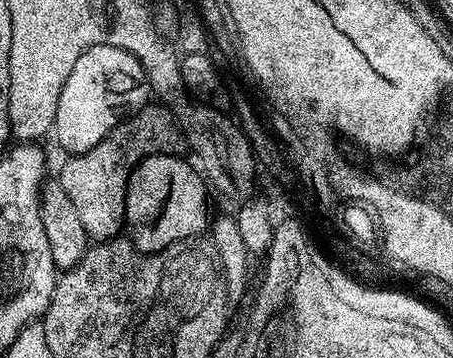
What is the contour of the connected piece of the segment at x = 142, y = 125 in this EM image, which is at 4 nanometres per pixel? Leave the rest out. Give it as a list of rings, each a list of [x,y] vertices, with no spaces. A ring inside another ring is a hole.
[[[158,106],[143,107],[134,117],[128,118],[119,126],[114,127],[101,142],[93,145],[93,149],[89,149],[83,155],[70,156],[66,160],[68,163],[60,169],[59,175],[57,175],[58,183],[65,189],[65,193],[69,193],[69,201],[73,201],[73,206],[76,207],[77,213],[81,217],[81,225],[85,225],[85,233],[92,240],[113,239],[122,232],[119,230],[124,230],[127,182],[131,179],[131,172],[138,167],[140,161],[146,159],[148,155],[179,155],[184,150],[185,140],[175,116],[166,106]]]

